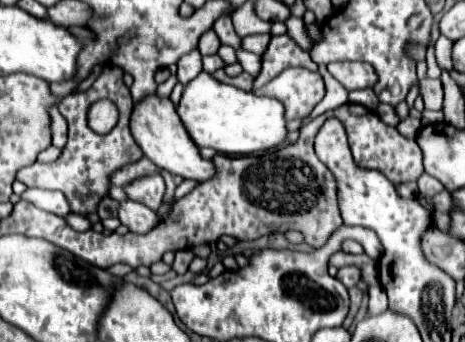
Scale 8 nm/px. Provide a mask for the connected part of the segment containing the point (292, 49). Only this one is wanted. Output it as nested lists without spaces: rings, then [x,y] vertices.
[[[287,34],[285,36],[273,36],[265,54],[263,54],[263,68],[259,76],[255,78],[255,88],[261,84],[269,82],[273,76],[277,76],[281,70],[291,68],[291,66],[301,66],[307,70],[315,70],[317,64],[313,64],[309,52],[301,50]]]

